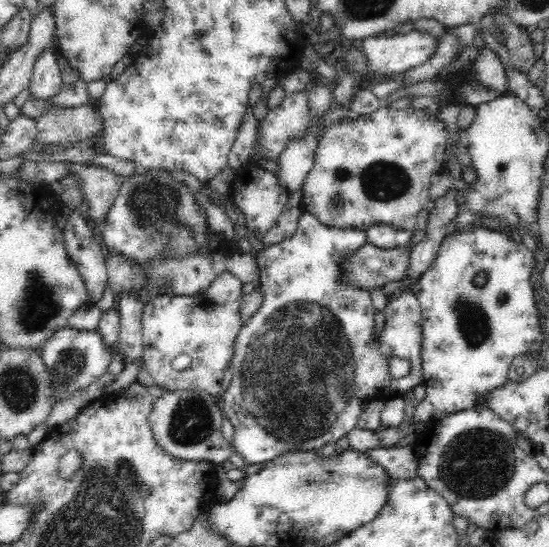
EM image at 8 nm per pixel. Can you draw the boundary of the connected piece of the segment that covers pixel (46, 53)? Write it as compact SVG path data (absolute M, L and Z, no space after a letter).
M51 47L45 48L38 54L29 86L31 100L48 101L62 90L64 85L56 55Z

